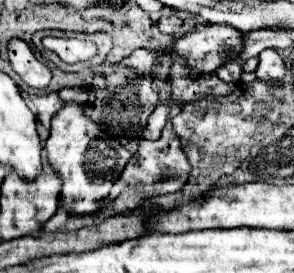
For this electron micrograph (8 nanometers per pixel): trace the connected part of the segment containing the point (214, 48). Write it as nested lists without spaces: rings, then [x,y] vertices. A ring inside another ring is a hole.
[[[198,25],[194,33],[178,39],[174,43],[174,53],[186,59],[192,67],[192,75],[214,73],[226,59],[230,59],[230,49],[240,49],[240,31],[230,25]]]

